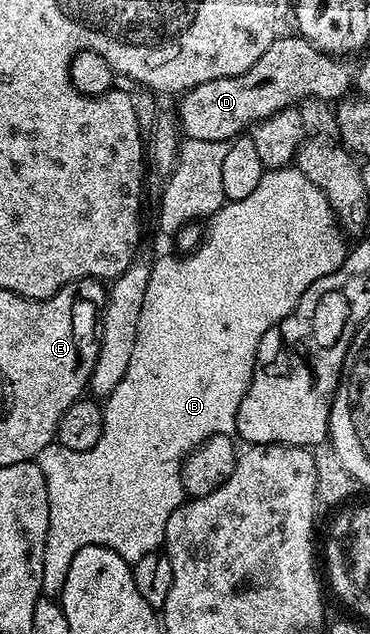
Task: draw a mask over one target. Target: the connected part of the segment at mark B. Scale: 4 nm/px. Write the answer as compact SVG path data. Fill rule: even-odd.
M297 167L271 169L263 172L260 183L248 199L240 199L223 205L220 211L205 222L204 232L201 234L197 249L187 252L182 257L162 257L158 262L150 265L148 287L144 291L144 307L140 307L140 323L136 323L136 347L132 347L132 360L128 363L126 377L116 383L116 387L105 398L102 405L104 427L96 447L88 451L72 453L57 443L44 447L37 455L40 471L44 471L44 483L48 487L48 535L44 547L44 575L42 576L42 593L46 595L61 594L68 567L76 555L89 545L103 545L116 555L120 555L131 563L144 559L144 555L159 552L166 540L168 519L176 507L180 507L184 500L182 491L182 462L186 456L199 445L203 445L210 437L216 435L230 435L236 430L236 415L240 411L240 403L248 391L250 381L254 377L254 360L260 339L264 331L281 323L291 311L298 306L298 301L316 283L316 279L324 279L324 275L332 275L344 263L348 252L347 238L344 230L334 216L332 207L320 187L316 187L306 178Z

